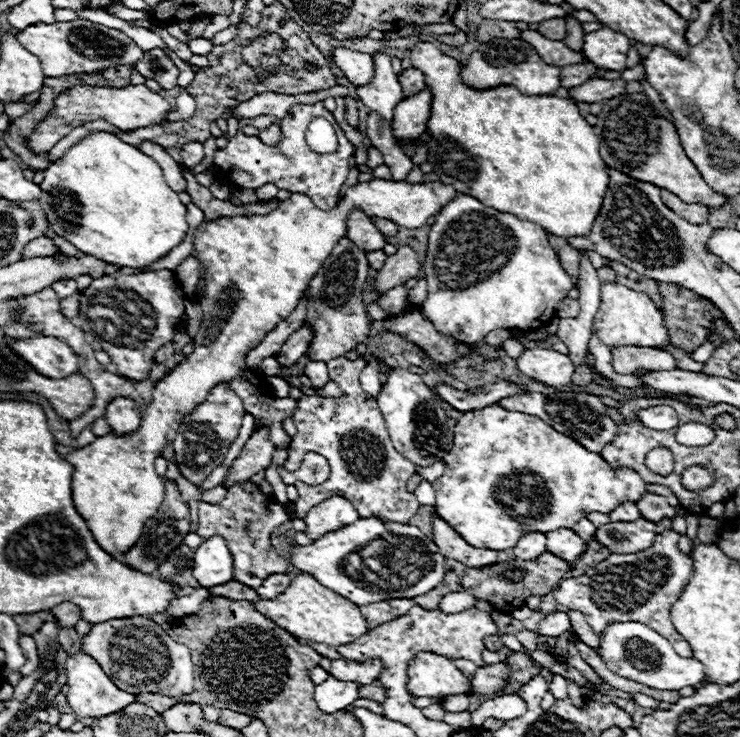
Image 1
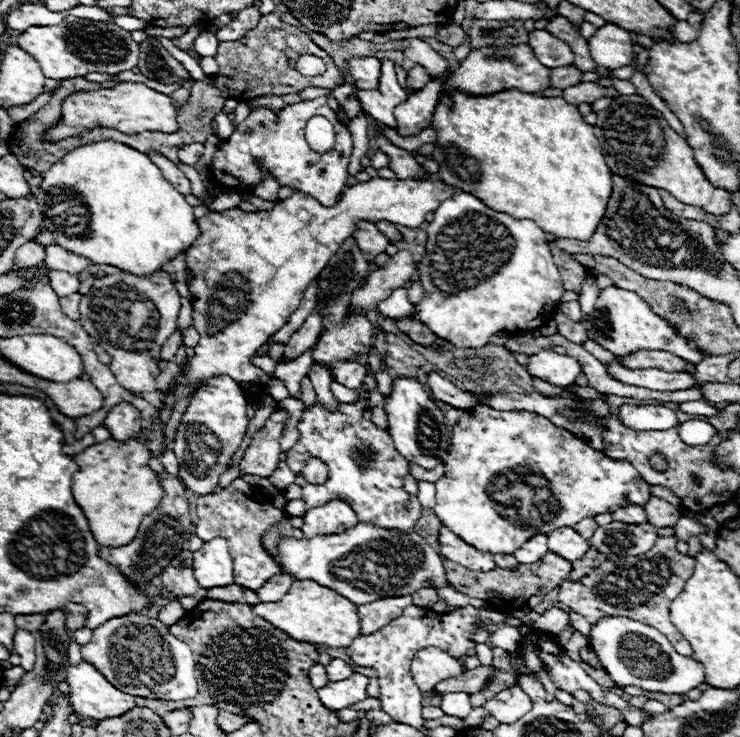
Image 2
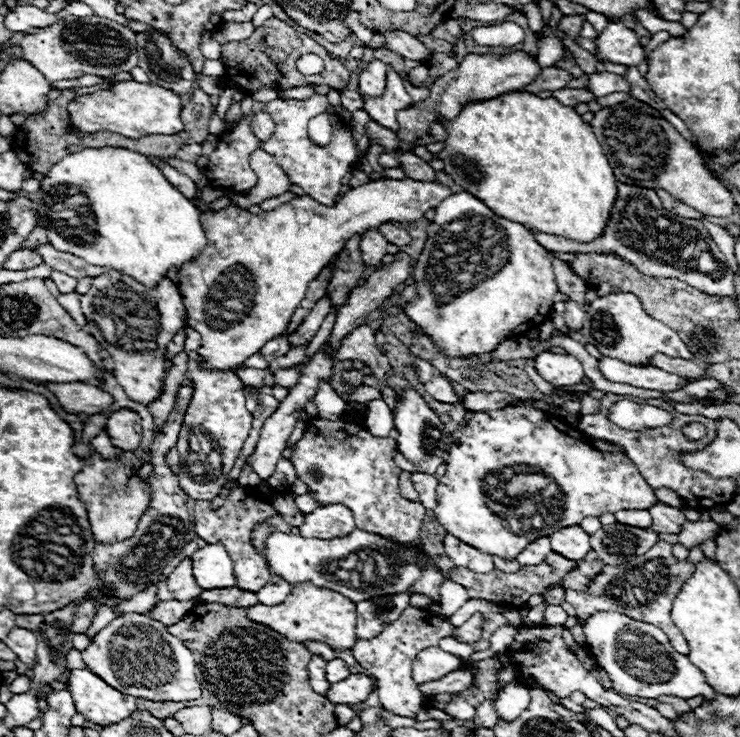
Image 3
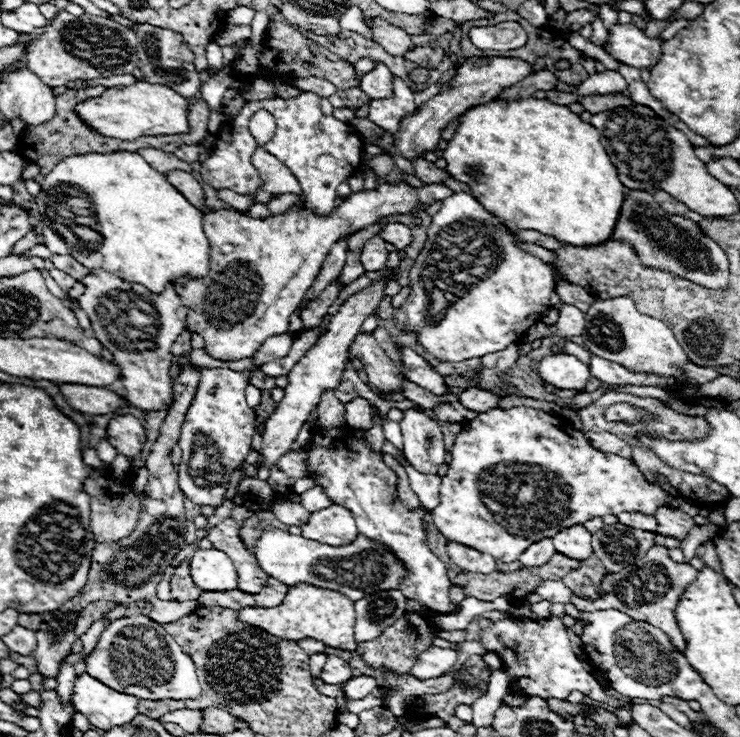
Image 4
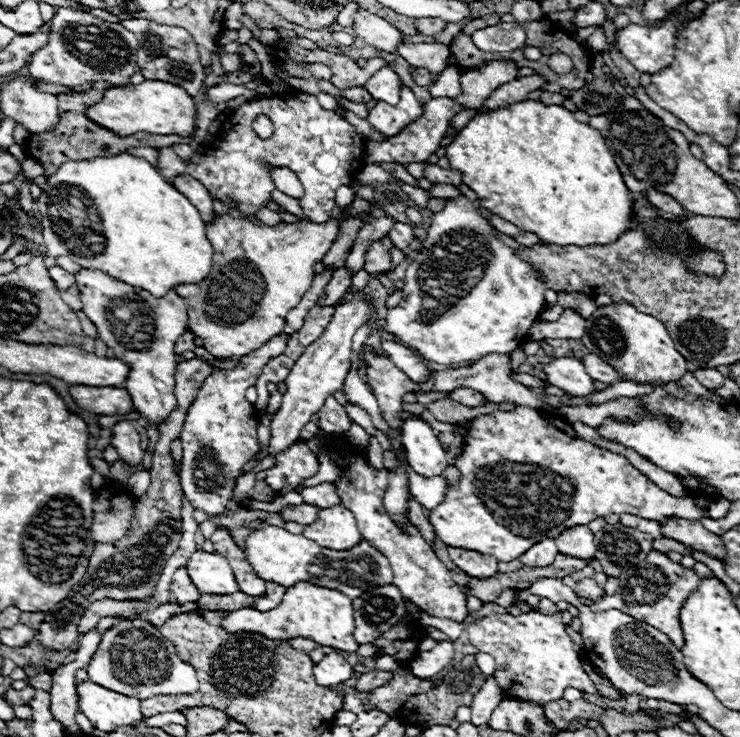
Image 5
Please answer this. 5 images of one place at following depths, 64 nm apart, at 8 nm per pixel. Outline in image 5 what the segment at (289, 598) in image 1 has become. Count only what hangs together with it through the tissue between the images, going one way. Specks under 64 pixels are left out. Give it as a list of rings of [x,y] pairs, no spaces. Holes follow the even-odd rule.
[[[298,582],[286,590],[282,604],[270,612],[258,612],[256,608],[244,608],[232,612],[222,626],[230,632],[246,630],[258,632],[272,640],[290,640],[290,638],[310,638],[322,646],[330,646],[344,652],[356,652],[358,644],[354,642],[354,610],[352,600],[338,590],[314,586],[308,582]]]

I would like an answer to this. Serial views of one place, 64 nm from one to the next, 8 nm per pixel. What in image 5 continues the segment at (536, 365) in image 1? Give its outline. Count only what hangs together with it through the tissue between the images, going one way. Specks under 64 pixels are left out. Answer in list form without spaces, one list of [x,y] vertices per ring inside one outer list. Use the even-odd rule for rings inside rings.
[[[572,356],[552,358],[544,364],[544,374],[552,386],[562,388],[568,396],[586,396],[594,392],[594,380],[586,374],[584,364]]]

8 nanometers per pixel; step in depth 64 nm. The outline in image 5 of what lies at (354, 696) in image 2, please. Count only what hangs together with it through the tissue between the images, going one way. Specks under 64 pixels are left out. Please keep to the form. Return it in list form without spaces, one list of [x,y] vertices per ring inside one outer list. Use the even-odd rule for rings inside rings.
[[[366,672],[366,674],[362,674],[358,680],[356,680],[356,684],[354,684],[354,690],[356,692],[372,692],[372,690],[376,690],[376,688],[380,688],[380,686],[384,686],[384,682],[386,680],[390,680],[390,672]]]

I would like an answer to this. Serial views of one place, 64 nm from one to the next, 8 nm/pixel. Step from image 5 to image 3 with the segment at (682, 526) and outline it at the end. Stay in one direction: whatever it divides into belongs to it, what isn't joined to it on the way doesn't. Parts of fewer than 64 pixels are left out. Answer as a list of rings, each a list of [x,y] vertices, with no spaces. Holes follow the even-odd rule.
[[[656,502],[652,508],[648,508],[650,516],[652,516],[652,528],[656,532],[670,532],[670,534],[678,534],[680,526],[686,522],[686,516],[680,508],[668,506],[664,502]]]

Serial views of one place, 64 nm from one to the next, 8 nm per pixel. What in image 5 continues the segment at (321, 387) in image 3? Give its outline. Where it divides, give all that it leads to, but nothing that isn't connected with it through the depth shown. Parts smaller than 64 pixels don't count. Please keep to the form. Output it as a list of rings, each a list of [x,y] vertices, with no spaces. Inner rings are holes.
[[[328,396],[318,410],[318,428],[328,434],[344,434],[350,430],[350,420],[342,404],[334,396]]]

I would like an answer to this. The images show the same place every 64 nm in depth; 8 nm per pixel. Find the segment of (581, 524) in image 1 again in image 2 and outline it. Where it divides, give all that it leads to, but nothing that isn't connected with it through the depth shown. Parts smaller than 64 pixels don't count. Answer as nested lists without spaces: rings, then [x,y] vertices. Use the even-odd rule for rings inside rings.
[[[586,518],[586,520],[580,520],[578,524],[574,524],[574,530],[582,532],[582,536],[586,536],[586,540],[590,540],[590,536],[594,534],[596,528],[598,528],[598,524],[592,518]]]

